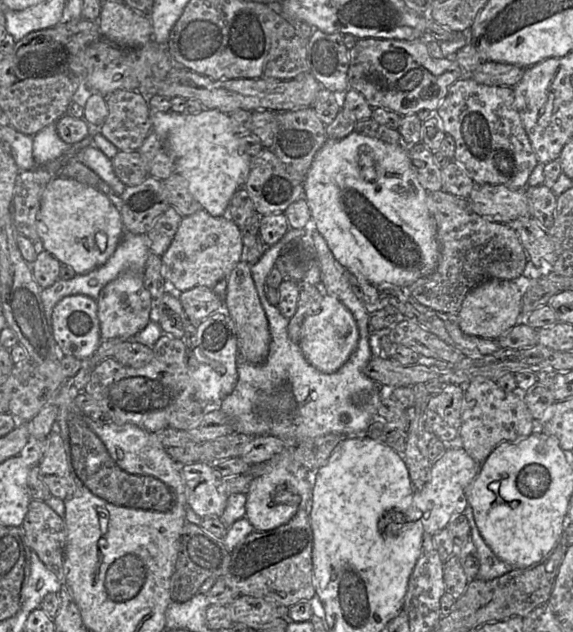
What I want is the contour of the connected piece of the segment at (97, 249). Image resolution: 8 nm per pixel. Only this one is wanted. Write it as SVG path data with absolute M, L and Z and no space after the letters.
M63 176L53 177L42 194L38 230L42 249L53 255L61 264L70 266L76 274L86 274L105 264L116 250L125 232L120 212L103 193Z

